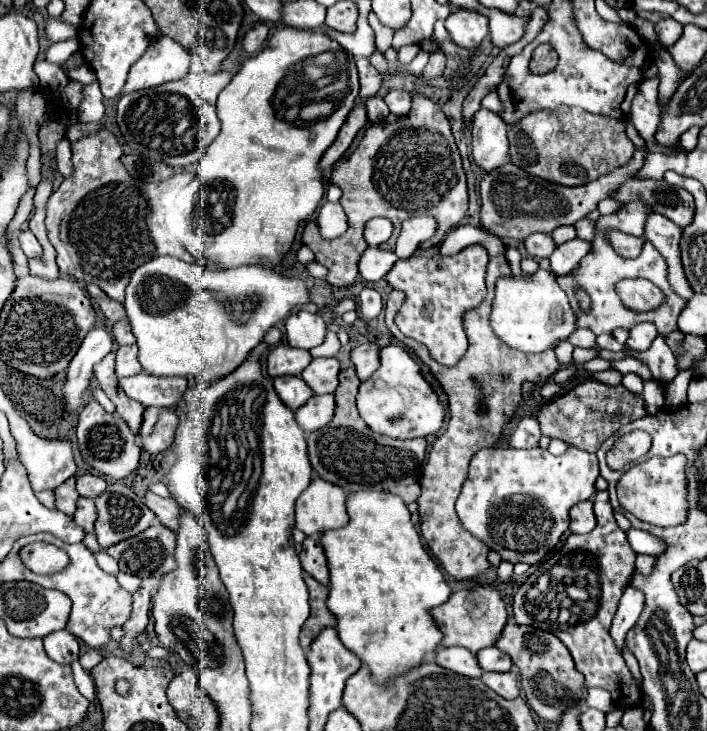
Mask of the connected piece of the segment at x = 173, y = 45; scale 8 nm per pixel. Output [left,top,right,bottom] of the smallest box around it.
[124,36,190,92]

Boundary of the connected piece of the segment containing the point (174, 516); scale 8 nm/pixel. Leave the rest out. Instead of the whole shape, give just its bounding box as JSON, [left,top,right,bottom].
[144,492,180,532]

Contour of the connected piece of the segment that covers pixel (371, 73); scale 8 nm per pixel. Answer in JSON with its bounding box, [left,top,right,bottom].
[356,58,382,100]

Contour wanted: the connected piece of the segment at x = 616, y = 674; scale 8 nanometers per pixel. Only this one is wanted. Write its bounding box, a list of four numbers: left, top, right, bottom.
[514,492,640,706]

